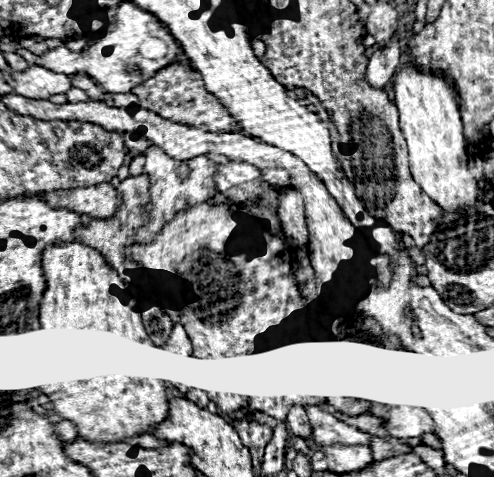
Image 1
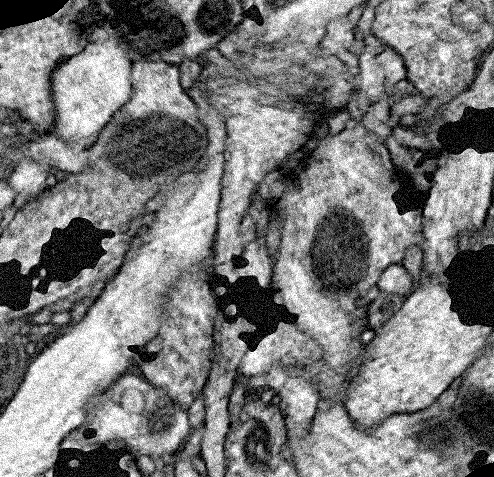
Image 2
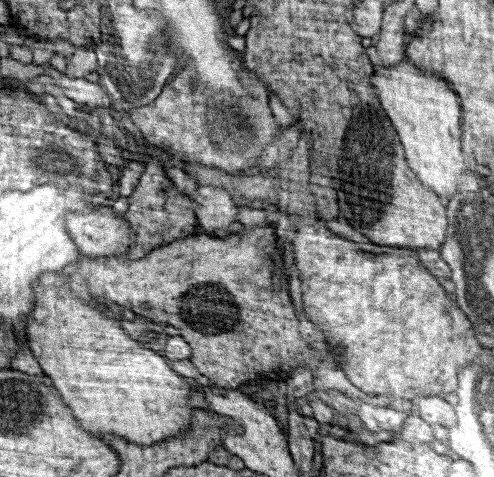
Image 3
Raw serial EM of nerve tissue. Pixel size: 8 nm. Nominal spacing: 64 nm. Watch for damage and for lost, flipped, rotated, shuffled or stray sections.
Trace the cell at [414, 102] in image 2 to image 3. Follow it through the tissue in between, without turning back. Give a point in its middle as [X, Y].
[323, 412]

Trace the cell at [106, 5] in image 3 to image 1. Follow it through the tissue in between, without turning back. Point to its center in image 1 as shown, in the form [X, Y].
[118, 63]

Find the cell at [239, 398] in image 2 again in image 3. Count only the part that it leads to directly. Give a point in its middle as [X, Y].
[107, 150]

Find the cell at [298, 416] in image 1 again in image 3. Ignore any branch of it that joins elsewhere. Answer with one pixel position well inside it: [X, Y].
[344, 404]

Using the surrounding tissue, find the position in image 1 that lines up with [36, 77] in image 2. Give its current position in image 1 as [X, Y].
[454, 54]

